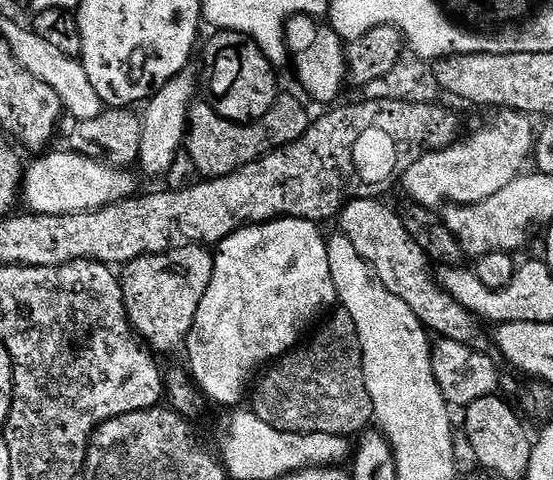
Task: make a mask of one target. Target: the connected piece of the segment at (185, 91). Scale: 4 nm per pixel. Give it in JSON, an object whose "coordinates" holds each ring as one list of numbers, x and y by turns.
{"coordinates":[[187,67,179,75,171,78,165,86,158,89,144,106,145,113,141,117,143,127,143,143,139,145,139,169,149,177,164,178,168,174,171,163,175,163,175,155,182,152,185,135,189,131,189,106,194,104,197,93,197,73,193,67]]}

